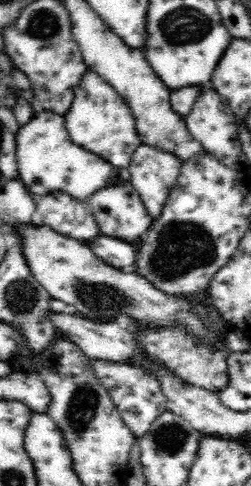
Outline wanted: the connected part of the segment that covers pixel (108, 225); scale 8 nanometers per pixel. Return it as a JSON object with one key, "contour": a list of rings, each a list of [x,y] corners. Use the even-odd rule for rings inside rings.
{"contour":[[[120,176],[115,181],[109,181],[107,186],[87,197],[86,202],[89,204],[95,221],[101,229],[100,233],[103,233],[103,235],[117,235],[117,239],[125,239],[125,241],[131,243],[133,239],[138,241],[140,237],[143,237],[152,226],[151,216],[147,214],[147,208],[143,204],[143,200],[134,190],[127,176]]]}

